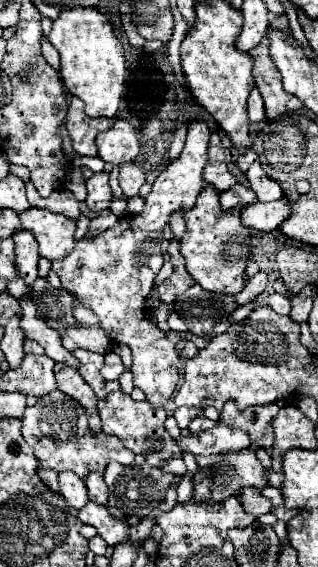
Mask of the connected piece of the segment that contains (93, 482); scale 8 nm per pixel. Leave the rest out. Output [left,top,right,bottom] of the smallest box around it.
[85,472,109,504]

